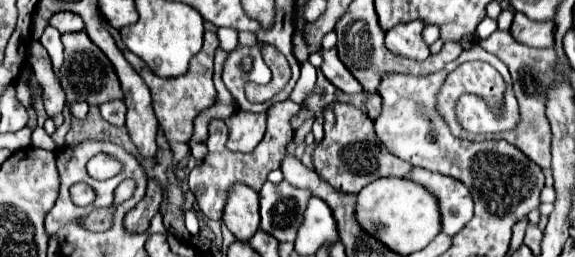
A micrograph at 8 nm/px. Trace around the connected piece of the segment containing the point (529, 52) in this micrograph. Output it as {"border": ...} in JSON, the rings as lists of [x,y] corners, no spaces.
{"border":[[[494,31],[488,39],[480,41],[480,45],[486,51],[496,53],[498,59],[504,61],[506,67],[510,69],[510,75],[512,75],[512,81],[514,81],[514,93],[516,93],[516,99],[520,103],[520,123],[512,131],[504,131],[504,133],[498,133],[498,135],[472,135],[470,133],[472,141],[504,139],[508,143],[514,143],[526,157],[530,157],[542,169],[550,169],[552,133],[550,133],[550,123],[546,119],[544,99],[548,95],[548,87],[552,87],[552,75],[556,75],[556,51],[522,45],[516,39],[512,39],[510,31]]]}

